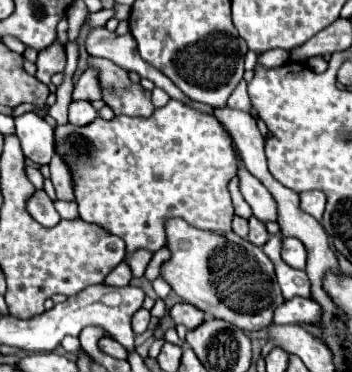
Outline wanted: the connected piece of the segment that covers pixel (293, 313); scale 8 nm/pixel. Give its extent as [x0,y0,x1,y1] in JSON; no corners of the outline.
[274,298,320,324]

